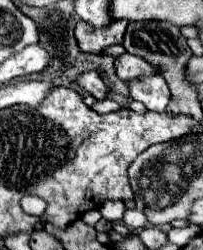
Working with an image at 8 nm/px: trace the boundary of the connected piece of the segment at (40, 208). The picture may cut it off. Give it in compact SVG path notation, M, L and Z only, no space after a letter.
M25 194L20 200L20 204L25 212L37 217L42 216L46 208L46 202L33 194Z

